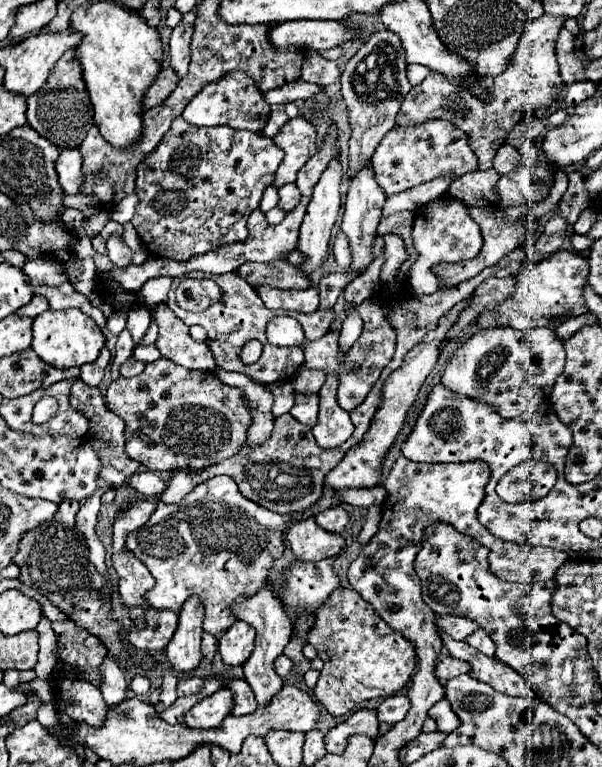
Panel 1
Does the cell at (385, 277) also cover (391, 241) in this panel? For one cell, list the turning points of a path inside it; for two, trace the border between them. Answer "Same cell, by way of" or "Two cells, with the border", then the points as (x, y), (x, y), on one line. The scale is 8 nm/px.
Same cell, by way of (388, 272)

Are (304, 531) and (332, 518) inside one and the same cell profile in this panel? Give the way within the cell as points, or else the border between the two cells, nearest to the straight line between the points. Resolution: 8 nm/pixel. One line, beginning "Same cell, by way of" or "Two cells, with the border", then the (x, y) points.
Two cells, with the border (315, 517), (318, 526), (321, 526), (322, 528), (324, 528), (324, 530), (327, 530), (328, 532), (341, 533)

